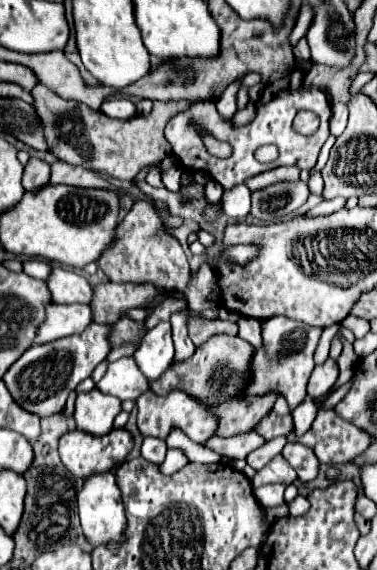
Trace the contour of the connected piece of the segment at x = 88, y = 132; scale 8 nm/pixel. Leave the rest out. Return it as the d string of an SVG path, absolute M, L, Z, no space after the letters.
M36 84L34 92L34 110L40 118L44 140L48 152L58 160L64 160L72 166L82 166L88 170L104 172L118 180L134 180L136 174L148 166L156 164L170 154L170 144L164 138L164 126L178 112L194 106L194 102L154 102L152 112L146 116L134 116L130 120L108 118L98 110L90 110L86 104L76 100L64 100L44 84Z

